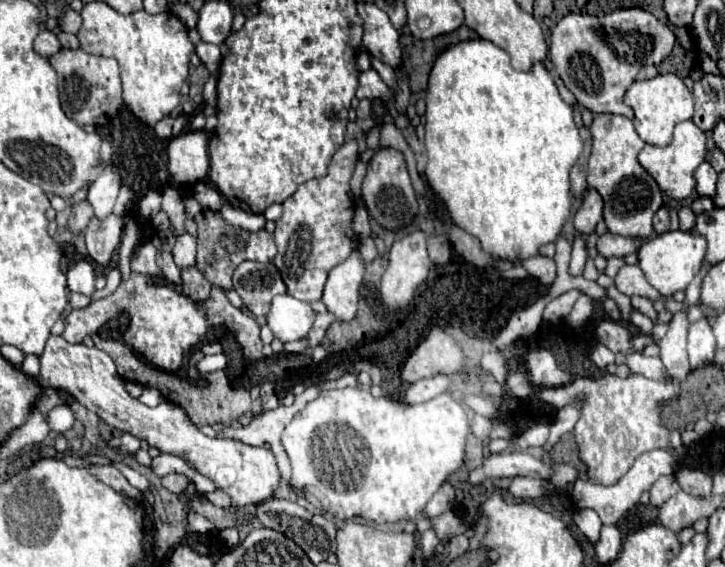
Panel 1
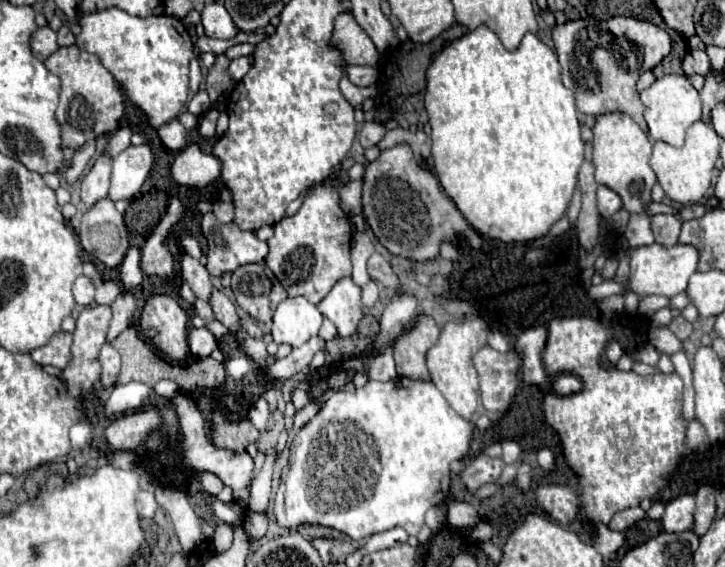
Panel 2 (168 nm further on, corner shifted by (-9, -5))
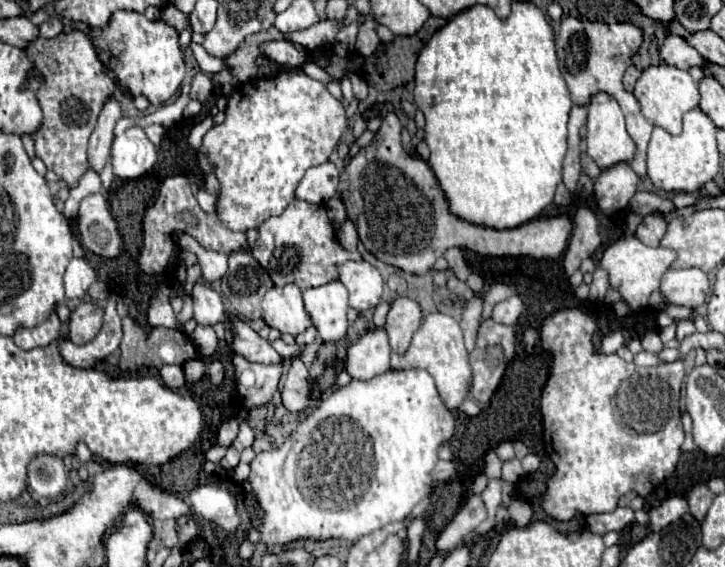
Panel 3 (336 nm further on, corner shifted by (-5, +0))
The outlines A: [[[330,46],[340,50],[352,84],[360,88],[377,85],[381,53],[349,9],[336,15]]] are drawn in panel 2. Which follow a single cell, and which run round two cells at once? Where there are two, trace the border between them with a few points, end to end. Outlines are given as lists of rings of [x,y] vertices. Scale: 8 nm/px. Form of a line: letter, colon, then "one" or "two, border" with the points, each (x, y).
A: two, border (347, 65), (362, 64), (377, 68)

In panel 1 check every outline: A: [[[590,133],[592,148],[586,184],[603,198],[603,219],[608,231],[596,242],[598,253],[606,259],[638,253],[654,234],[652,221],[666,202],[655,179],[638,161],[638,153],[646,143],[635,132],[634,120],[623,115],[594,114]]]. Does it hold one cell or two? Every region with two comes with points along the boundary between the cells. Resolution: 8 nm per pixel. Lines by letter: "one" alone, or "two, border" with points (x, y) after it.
A: two, border (608, 232), (623, 236), (646, 236), (648, 238)

